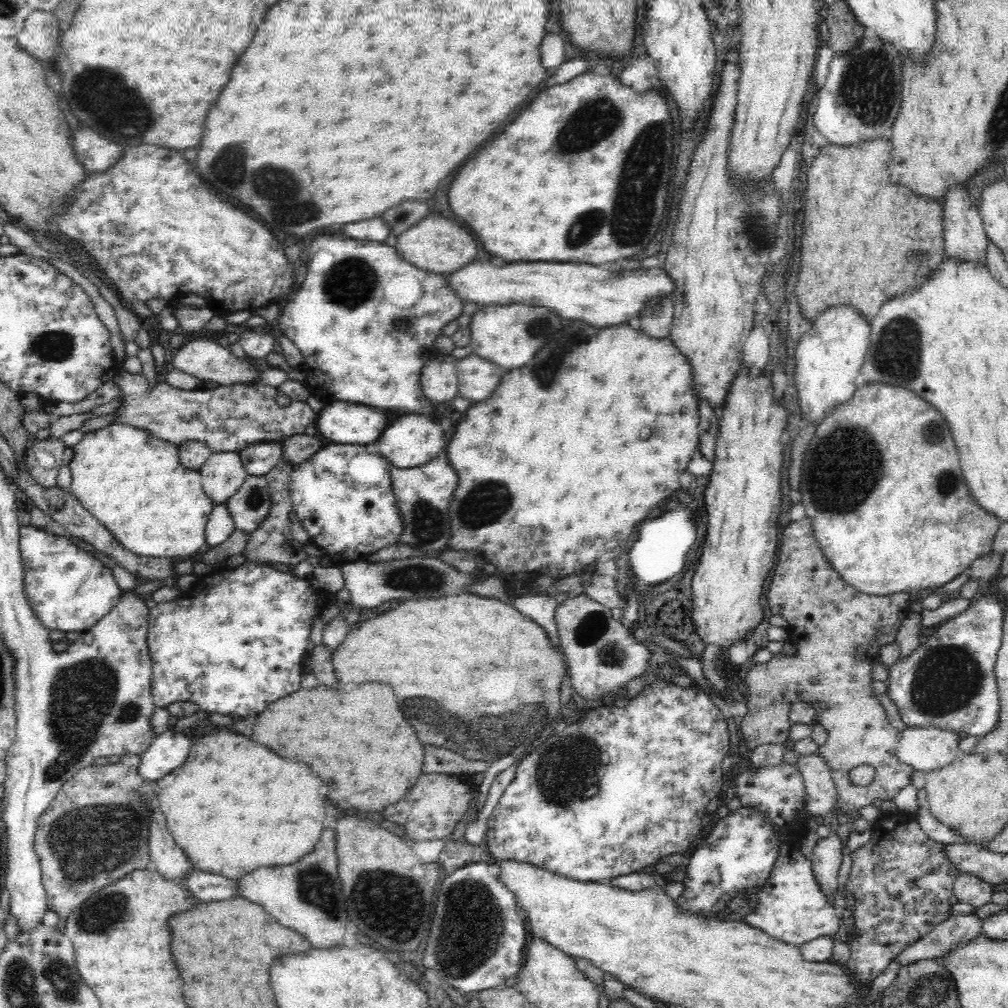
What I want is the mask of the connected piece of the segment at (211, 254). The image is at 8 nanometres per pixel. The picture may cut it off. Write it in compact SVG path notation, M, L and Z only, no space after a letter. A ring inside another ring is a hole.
M132 146L126 148L124 154L120 156L120 160L113 164L109 169L105 169L103 173L88 174L80 184L76 184L76 196L70 202L70 206L66 208L66 212L62 216L50 217L49 222L56 230L62 232L64 236L68 236L74 242L80 242L88 256L94 258L94 262L98 264L98 268L102 270L104 276L108 276L108 280L118 288L120 296L126 301L142 301L147 302L150 298L164 298L167 303L172 302L174 299L180 299L184 294L198 294L202 298L208 300L208 304L212 308L218 310L218 315L222 313L236 313L238 310L254 310L260 306L269 305L272 300L276 298L286 298L290 294L296 294L294 268L292 262L288 262L288 258L284 255L284 248L282 244L270 234L270 230L266 226L262 226L260 222L248 218L242 210L238 210L236 206L220 200L218 196L214 196L206 184L202 184L202 180L196 176L196 172L192 170L192 166L174 150L168 148L158 148L158 146Z

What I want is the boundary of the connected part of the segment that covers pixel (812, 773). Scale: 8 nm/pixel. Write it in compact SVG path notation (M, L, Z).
M817 754L798 757L798 771L804 779L804 793L806 793L806 812L810 816L825 816L836 809L838 800L836 786L826 760Z

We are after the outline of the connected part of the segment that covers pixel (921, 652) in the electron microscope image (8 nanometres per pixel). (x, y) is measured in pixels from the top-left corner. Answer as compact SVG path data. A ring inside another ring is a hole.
M984 596L978 602L938 626L910 655L888 667L887 695L896 704L907 728L942 728L956 734L964 731L968 736L982 736L999 726L1000 697L995 664L1003 634L1004 608L994 596Z

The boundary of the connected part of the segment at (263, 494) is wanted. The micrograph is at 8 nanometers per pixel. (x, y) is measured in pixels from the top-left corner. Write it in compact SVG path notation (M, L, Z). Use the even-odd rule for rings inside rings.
M247 475L235 495L228 498L226 506L234 521L235 530L254 532L266 520L270 510L271 492L265 476Z

